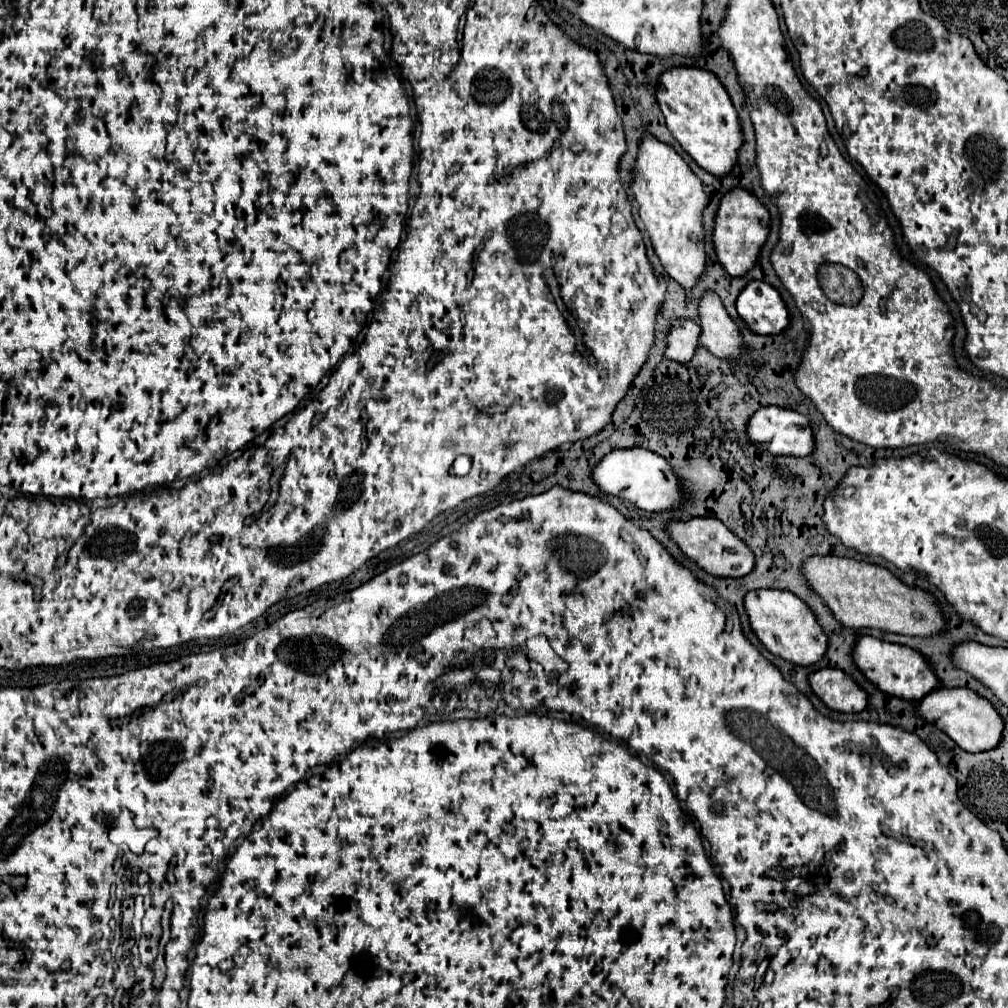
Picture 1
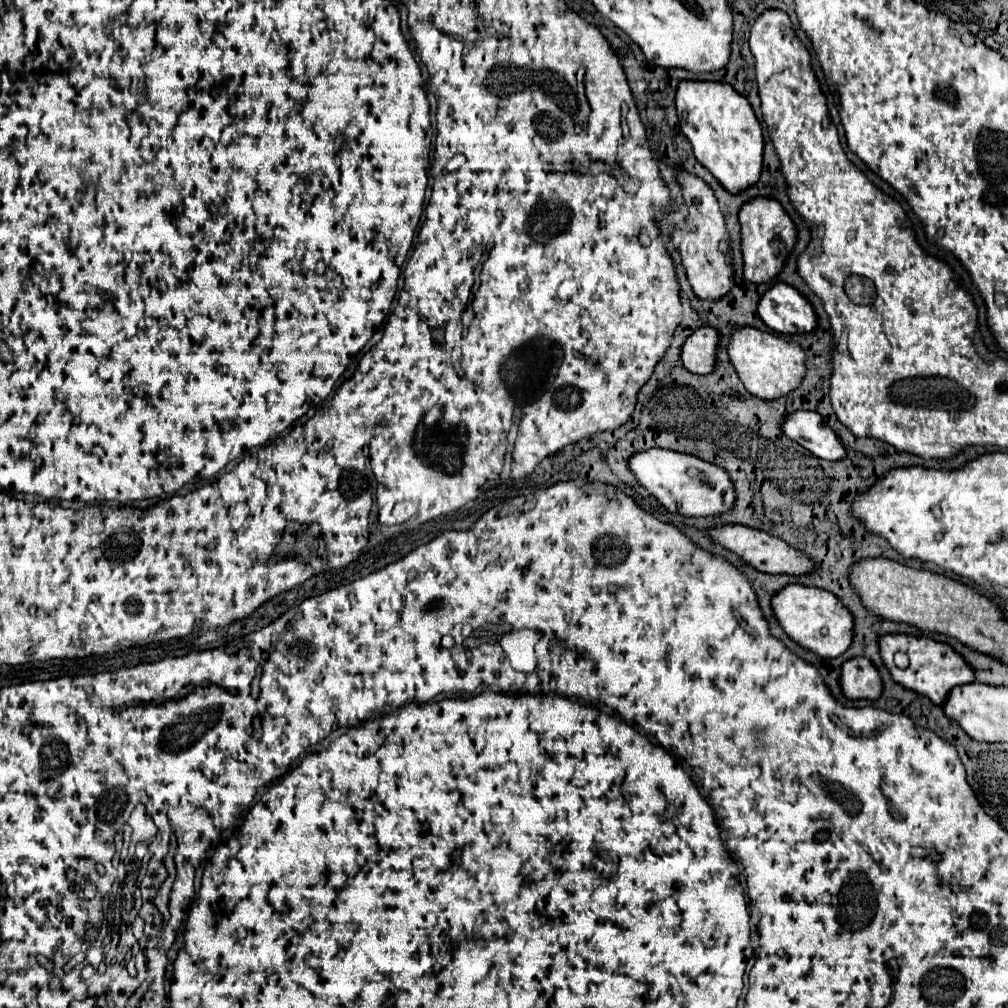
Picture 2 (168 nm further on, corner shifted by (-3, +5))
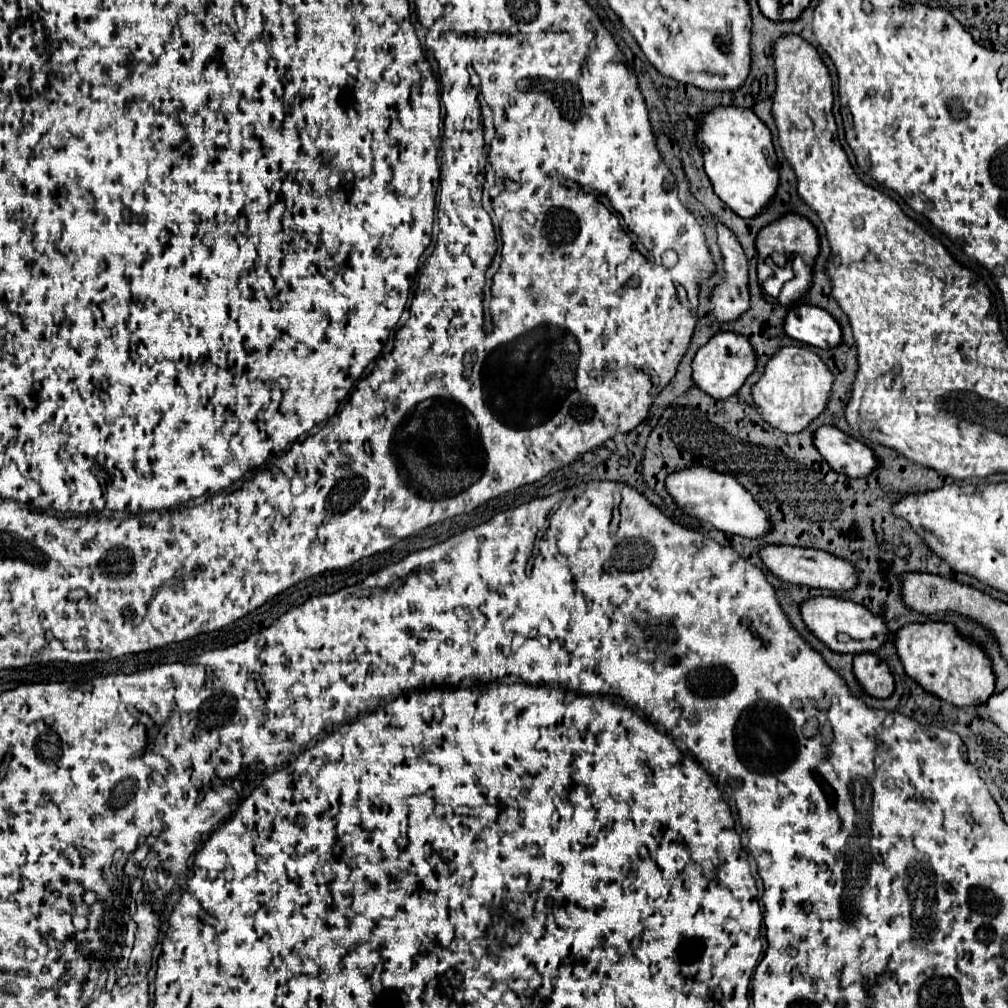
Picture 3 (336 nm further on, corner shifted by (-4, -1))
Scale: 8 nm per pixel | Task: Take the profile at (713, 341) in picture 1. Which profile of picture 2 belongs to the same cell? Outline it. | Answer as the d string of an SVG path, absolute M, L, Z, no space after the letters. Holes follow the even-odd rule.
M738 328L730 340L728 354L744 388L760 400L784 398L804 380L806 354L802 346L796 342L786 342L778 334L760 332L756 328Z

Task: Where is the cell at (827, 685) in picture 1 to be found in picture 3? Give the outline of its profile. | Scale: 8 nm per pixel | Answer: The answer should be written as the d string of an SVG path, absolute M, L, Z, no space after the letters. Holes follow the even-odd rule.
M857 654L853 660L853 674L859 686L873 698L889 698L893 692L893 676L887 662L879 660L875 654Z

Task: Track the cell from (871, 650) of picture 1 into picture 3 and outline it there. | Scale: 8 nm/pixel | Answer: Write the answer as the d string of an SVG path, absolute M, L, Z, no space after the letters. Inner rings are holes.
M933 622L903 626L895 634L895 648L905 674L909 674L909 678L913 678L925 692L935 694L951 706L983 704L995 690L991 660L977 644L961 638L949 624Z

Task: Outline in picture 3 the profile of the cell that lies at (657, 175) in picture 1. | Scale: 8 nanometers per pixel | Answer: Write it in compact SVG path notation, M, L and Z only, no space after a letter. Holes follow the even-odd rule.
M719 220L715 222L717 244L723 256L725 280L713 286L711 304L713 314L721 322L737 320L749 308L749 286L747 286L747 258L737 242L737 236Z

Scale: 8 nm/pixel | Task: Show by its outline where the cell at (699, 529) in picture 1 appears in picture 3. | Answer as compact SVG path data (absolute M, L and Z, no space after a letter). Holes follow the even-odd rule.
M763 546L759 550L759 556L763 564L783 582L809 586L809 588L829 588L829 590L851 590L857 586L857 576L853 564L835 558L833 554L827 554L823 550L813 548L799 548L799 546Z

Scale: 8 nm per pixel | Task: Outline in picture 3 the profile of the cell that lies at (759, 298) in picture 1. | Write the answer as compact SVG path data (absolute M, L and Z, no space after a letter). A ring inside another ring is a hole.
M795 304L783 320L783 332L803 344L817 348L833 348L841 342L841 328L837 320L823 308L811 304Z

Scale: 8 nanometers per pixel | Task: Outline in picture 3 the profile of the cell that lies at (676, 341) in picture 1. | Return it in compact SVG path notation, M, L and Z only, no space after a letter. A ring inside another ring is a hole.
M719 332L705 346L699 348L691 368L693 368L693 382L703 392L707 392L713 398L727 398L735 394L743 386L745 378L755 370L755 354L741 334Z

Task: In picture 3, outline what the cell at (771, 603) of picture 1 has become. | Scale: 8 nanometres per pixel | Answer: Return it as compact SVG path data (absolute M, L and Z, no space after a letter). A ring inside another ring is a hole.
M835 596L809 598L809 600L805 600L801 604L799 612L801 612L801 620L809 628L809 632L813 636L817 636L827 648L831 648L837 654L875 652L885 642L885 638L889 636L887 634L887 626L883 624L883 618L873 616L861 604L855 604L855 602L849 602L849 600L841 600L841 598L835 598Z

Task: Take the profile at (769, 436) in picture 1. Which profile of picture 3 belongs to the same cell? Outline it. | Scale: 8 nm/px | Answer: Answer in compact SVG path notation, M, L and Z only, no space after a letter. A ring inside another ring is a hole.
M835 426L817 428L813 442L829 466L849 478L863 478L877 466L873 452L863 442L851 438Z

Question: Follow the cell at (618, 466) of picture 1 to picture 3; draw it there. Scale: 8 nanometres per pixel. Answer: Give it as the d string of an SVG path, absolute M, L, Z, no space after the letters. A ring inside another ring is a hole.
M687 466L671 472L665 478L665 490L685 514L701 522L709 522L717 530L739 534L745 538L759 538L769 530L767 512L761 510L753 496L729 474L709 470L707 466Z

